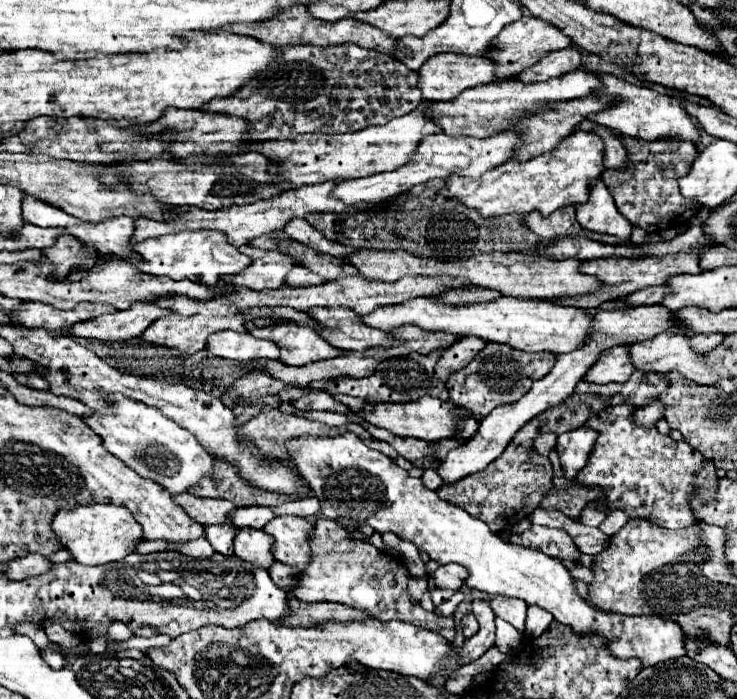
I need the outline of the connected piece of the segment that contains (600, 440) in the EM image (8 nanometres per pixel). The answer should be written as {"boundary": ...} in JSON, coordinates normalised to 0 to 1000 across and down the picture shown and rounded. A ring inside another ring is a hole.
{"boundary":[[[834,579],[799,597],[794,611],[810,617],[810,634],[796,665],[783,680],[783,691],[810,700],[829,697],[829,702],[815,702],[815,711],[824,717],[821,728],[843,728],[853,737],[853,742],[872,740],[902,757],[927,757],[940,751],[943,740],[932,722],[932,714],[940,700],[948,702],[951,697],[959,711],[970,705],[967,700],[973,700],[973,680],[967,660],[954,654],[929,631],[921,634],[913,625],[894,619],[889,608],[864,608],[859,602],[859,591],[859,579]],[[853,702],[862,702],[862,725],[851,708]]]}

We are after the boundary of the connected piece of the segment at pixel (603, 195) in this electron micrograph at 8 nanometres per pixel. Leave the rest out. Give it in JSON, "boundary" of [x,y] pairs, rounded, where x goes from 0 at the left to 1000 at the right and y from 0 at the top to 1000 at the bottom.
{"boundary":[[[815,256],[805,259],[799,276],[802,276],[802,282],[794,293],[780,293],[786,322],[799,330],[834,336],[834,339],[853,345],[859,322],[837,302],[834,288],[832,288],[829,276],[824,273],[821,262]]]}

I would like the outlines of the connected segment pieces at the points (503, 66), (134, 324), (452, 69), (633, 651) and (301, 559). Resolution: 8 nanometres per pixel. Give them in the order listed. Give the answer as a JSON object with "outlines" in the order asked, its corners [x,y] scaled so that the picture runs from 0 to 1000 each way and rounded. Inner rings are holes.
{"outlines":[[[[707,24],[704,30],[691,33],[680,44],[680,53],[674,53],[674,70],[669,70],[669,76],[658,76],[658,82],[669,82],[669,87],[674,87],[674,104],[680,104],[680,110],[691,113],[691,110],[696,110],[696,104],[704,107],[710,99],[726,93],[742,76],[767,70],[772,64],[775,64],[775,56],[769,50],[764,50],[748,33],[729,27],[729,24]]],[[[170,442],[170,445],[156,445],[151,451],[134,451],[113,462],[102,462],[96,465],[91,479],[132,485],[132,488],[172,488],[178,482],[189,482],[194,471],[197,468],[191,459],[191,448]]],[[[601,76],[601,79],[588,79],[571,99],[566,102],[569,116],[566,124],[574,133],[574,144],[612,144],[623,133],[628,133],[636,124],[655,122],[672,116],[672,90],[658,84],[658,82],[634,82],[634,79],[617,79],[617,76]]],[[[465,619],[457,625],[403,625],[389,631],[389,642],[395,657],[403,662],[406,677],[419,688],[419,697],[425,705],[430,705],[430,714],[436,720],[436,734],[444,742],[452,742],[471,754],[487,754],[501,751],[514,763],[533,760],[539,768],[563,777],[569,785],[579,788],[585,800],[596,805],[620,805],[636,814],[634,837],[639,843],[664,848],[664,851],[688,851],[712,860],[715,866],[729,866],[739,874],[745,874],[758,891],[772,894],[783,906],[815,906],[826,917],[826,928],[840,943],[864,940],[870,943],[872,954],[891,951],[905,943],[919,943],[929,937],[929,920],[927,920],[927,903],[916,888],[905,888],[900,883],[853,883],[843,877],[818,877],[815,871],[799,868],[794,857],[788,857],[780,848],[777,825],[761,808],[758,800],[750,800],[734,788],[712,785],[707,780],[696,780],[685,771],[680,771],[674,763],[669,763],[655,745],[642,742],[634,731],[596,714],[596,708],[574,694],[571,685],[558,682],[550,671],[536,665],[525,651],[512,648],[501,642],[484,622]]],[[[373,740],[362,748],[360,763],[373,771],[370,794],[376,803],[411,814],[422,803],[419,768],[425,751],[411,740]]]]}

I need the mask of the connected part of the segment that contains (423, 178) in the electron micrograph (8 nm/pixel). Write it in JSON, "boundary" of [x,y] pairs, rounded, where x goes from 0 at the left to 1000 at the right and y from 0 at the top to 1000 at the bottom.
{"boundary":[[[696,187],[688,190],[674,190],[661,199],[645,199],[645,196],[609,196],[604,190],[593,193],[579,193],[571,205],[566,219],[544,239],[536,245],[525,247],[512,247],[506,253],[493,253],[493,256],[479,256],[479,259],[463,259],[452,270],[452,282],[465,288],[474,296],[482,296],[487,290],[517,290],[522,285],[531,285],[536,279],[544,279],[555,273],[560,265],[579,262],[582,256],[590,253],[609,253],[609,250],[628,250],[628,253],[653,253],[661,242],[669,242],[685,230],[693,227],[699,207],[707,202],[707,196]]]}

